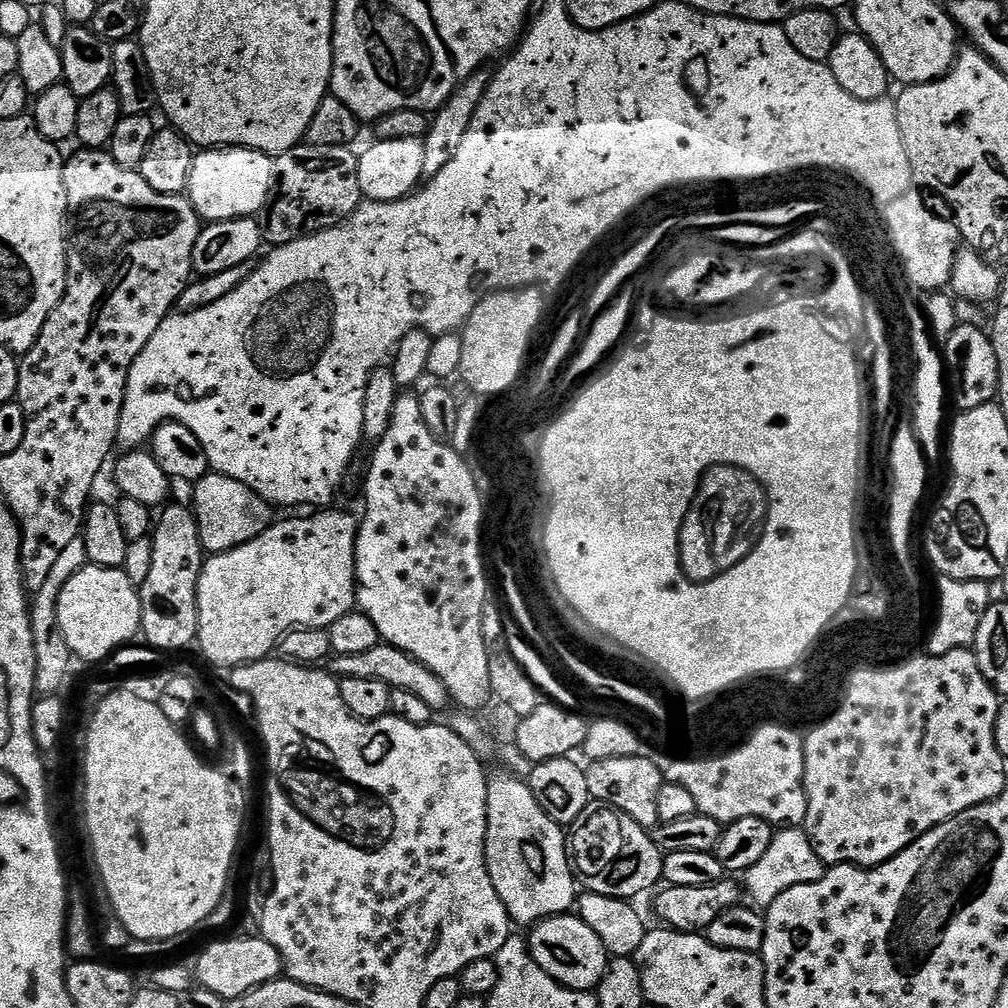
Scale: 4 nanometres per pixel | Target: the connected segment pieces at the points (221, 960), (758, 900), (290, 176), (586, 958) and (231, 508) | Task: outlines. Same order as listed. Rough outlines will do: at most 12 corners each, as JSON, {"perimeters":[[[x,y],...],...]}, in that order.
{"perimeters":[[[259,935],[216,940],[194,963],[199,987],[231,1002],[279,980]],[[803,827],[780,828],[742,888],[766,910],[826,866]],[[305,143],[272,162],[258,214],[280,247],[349,220],[359,155]],[[579,915],[542,920],[534,962],[575,992],[599,989],[609,954]],[[221,472],[190,501],[205,553],[229,552],[274,522],[273,505]]]}

